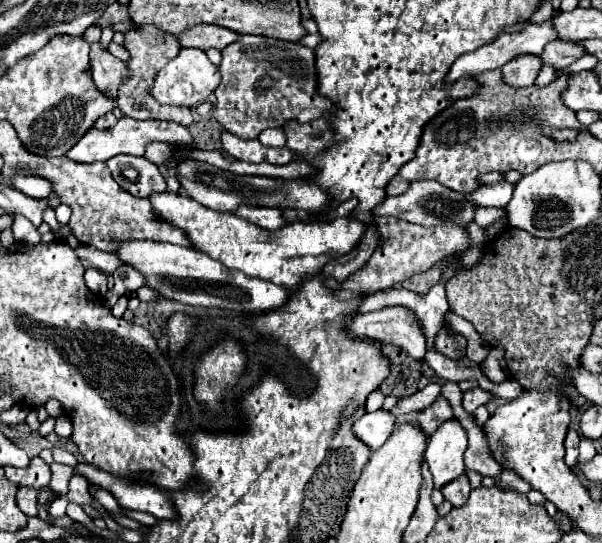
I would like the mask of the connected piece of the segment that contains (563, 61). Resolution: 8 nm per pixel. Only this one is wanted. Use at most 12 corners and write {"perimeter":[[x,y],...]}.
{"perimeter":[[550,41],[540,55],[556,69],[584,57],[584,45]]}

